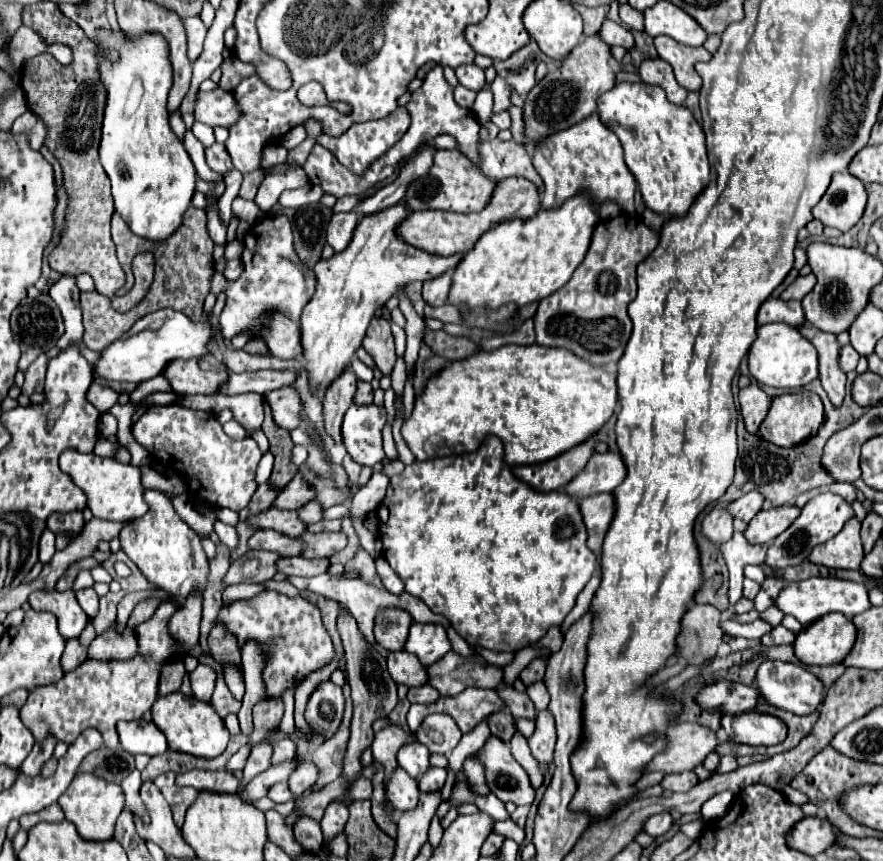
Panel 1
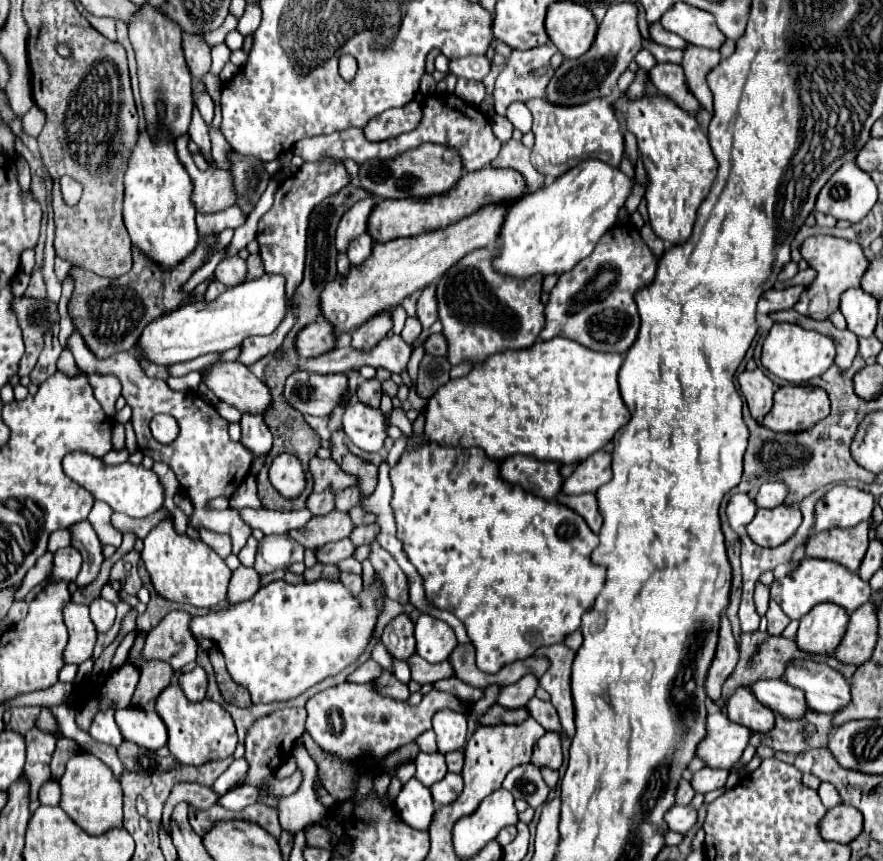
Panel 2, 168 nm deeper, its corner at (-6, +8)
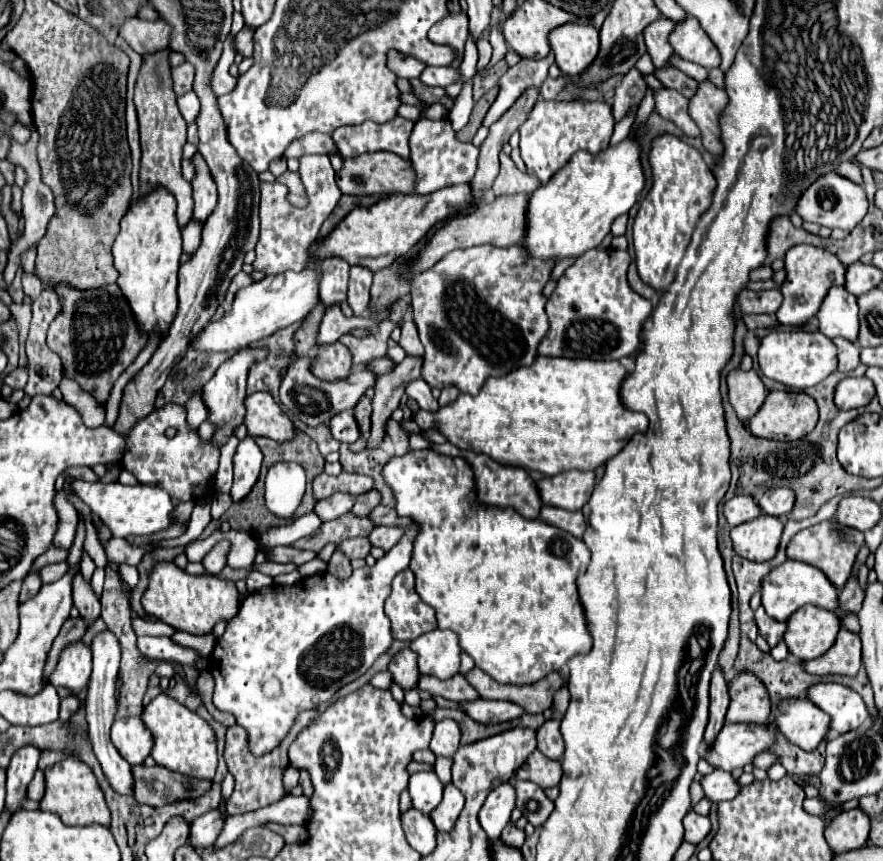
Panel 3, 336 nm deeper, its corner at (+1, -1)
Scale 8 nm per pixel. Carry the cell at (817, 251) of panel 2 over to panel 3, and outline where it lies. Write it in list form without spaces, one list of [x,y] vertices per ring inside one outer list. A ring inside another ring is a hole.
[[[811,244],[791,246],[785,254],[785,270],[787,270],[787,280],[781,286],[783,304],[777,310],[777,320],[787,326],[805,324],[809,318],[817,314],[829,288],[845,284],[845,266],[831,252]]]

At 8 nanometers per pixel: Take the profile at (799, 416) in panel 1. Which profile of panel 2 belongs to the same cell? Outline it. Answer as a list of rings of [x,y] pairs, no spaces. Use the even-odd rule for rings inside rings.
[[[786,385],[774,393],[774,407],[764,417],[764,427],[772,431],[796,433],[816,425],[830,413],[828,393],[820,387]]]

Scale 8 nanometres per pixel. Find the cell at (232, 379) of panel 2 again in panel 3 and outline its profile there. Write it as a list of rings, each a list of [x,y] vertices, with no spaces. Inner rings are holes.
[[[255,392],[245,398],[245,426],[249,436],[265,436],[277,442],[289,442],[297,436],[293,420],[279,408],[269,392]]]

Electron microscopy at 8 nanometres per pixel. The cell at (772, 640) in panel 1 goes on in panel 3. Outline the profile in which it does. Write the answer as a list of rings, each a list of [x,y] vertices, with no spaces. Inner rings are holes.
[[[759,606],[755,610],[755,622],[757,622],[757,628],[759,628],[759,634],[769,642],[769,646],[777,646],[781,640],[783,640],[783,632],[785,632],[785,622],[777,622],[775,618],[767,616],[765,608]]]

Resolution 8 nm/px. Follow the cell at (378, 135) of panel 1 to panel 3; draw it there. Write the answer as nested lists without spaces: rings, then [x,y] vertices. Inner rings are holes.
[[[391,118],[389,122],[363,122],[357,126],[341,126],[335,130],[335,142],[343,158],[353,158],[365,152],[389,150],[409,160],[409,134],[413,122],[405,118]]]

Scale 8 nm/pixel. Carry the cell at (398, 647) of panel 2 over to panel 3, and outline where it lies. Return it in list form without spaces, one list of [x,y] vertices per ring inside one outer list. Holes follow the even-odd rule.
[[[407,648],[401,650],[389,664],[389,672],[393,676],[393,682],[399,684],[403,690],[417,688],[417,678],[421,676],[417,670],[417,656]]]

